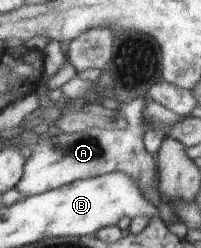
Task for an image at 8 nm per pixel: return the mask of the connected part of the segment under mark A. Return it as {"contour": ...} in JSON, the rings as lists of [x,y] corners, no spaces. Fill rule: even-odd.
{"contour":[[[134,98],[128,104],[122,104],[121,110],[124,115],[126,129],[101,129],[90,127],[77,133],[62,133],[61,131],[51,138],[42,136],[34,145],[32,154],[25,162],[25,175],[16,186],[18,192],[26,198],[36,196],[70,184],[77,180],[96,178],[112,172],[122,172],[138,182],[140,192],[146,200],[150,200],[155,207],[160,204],[159,178],[155,155],[145,149],[145,142],[142,136],[147,132],[142,122],[142,104],[145,98]]]}

